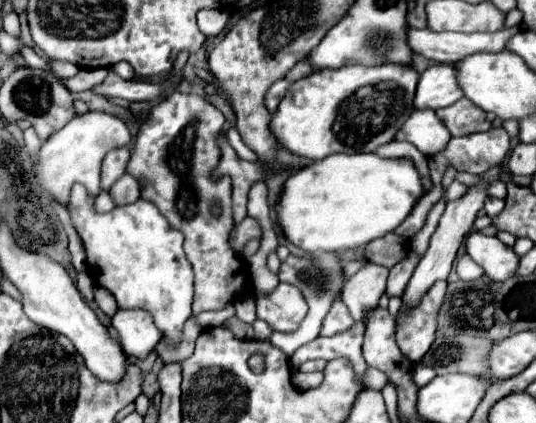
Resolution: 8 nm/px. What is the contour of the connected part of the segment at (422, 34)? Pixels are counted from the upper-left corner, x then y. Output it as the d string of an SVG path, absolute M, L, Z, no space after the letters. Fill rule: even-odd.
M519 26L505 28L497 33L433 33L431 29L413 29L407 27L409 47L437 63L457 63L467 55L487 51L503 51L509 41L520 30Z

